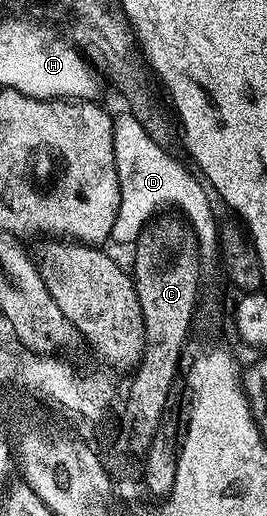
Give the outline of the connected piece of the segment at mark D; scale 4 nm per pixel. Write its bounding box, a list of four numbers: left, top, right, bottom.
[109,113,219,261]

